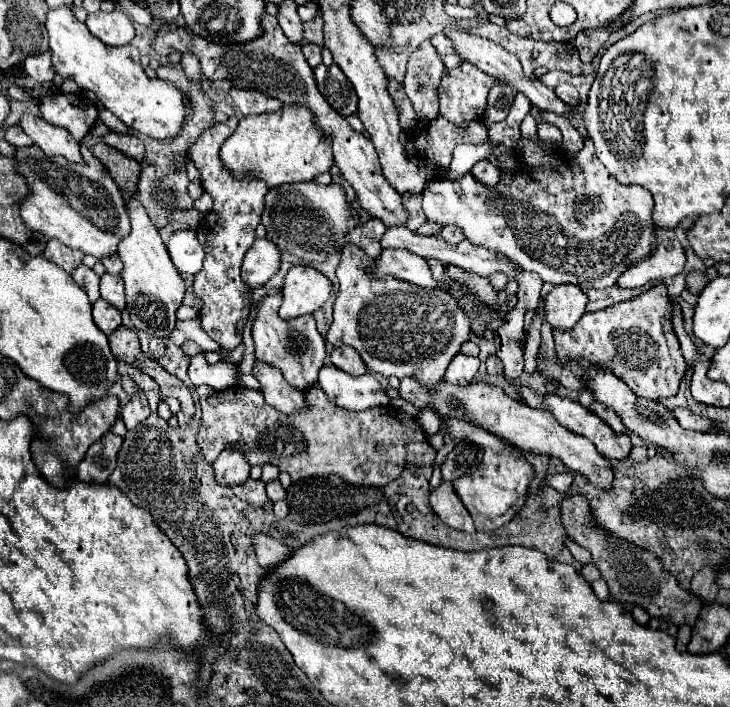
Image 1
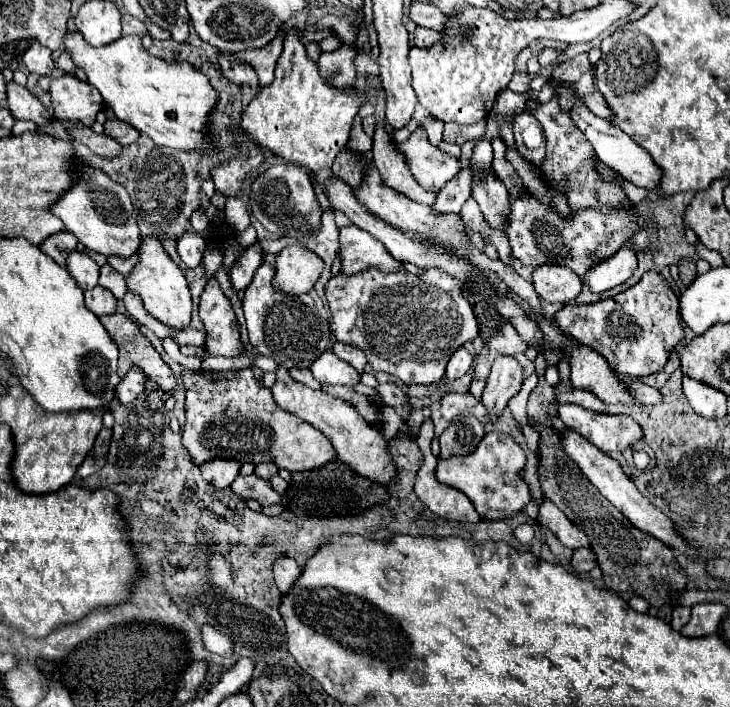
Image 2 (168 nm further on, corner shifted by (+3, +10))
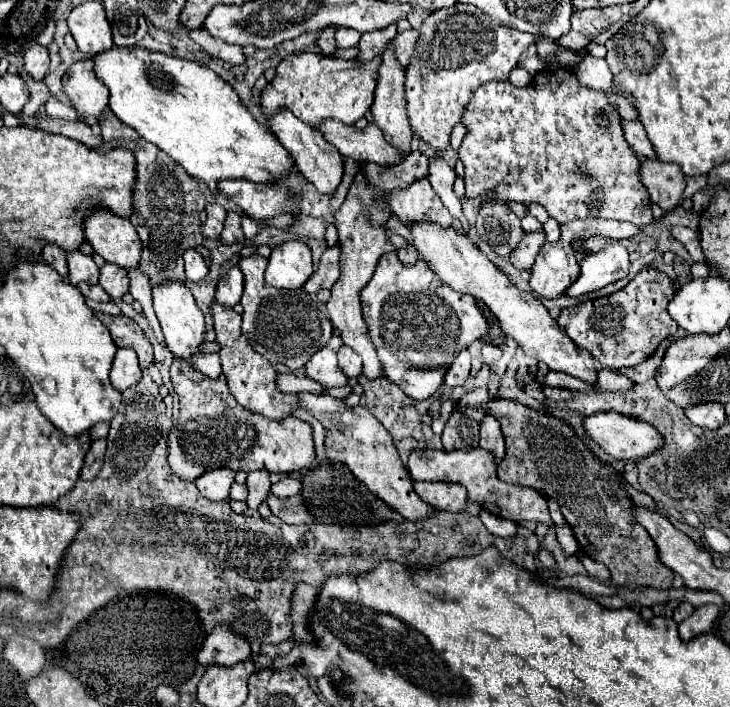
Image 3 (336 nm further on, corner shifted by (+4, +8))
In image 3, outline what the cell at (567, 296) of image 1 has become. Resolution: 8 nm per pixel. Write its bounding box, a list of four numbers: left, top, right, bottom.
[530,242,580,298]

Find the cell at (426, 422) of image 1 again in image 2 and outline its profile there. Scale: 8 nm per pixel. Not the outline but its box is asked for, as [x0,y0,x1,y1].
[415,418,481,524]

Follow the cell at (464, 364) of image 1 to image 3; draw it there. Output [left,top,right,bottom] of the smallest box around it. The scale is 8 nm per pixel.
[444,350,470,386]

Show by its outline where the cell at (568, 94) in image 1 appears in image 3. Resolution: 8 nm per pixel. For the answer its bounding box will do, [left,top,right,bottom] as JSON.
[620,118,656,158]

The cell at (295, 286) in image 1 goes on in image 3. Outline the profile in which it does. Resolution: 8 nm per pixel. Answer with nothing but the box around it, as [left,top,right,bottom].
[266,240,312,290]

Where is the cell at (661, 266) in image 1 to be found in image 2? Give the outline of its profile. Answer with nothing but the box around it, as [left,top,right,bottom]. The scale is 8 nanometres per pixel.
[583,246,637,292]

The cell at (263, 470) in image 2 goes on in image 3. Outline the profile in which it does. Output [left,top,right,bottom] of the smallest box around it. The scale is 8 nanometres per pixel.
[246,470,270,510]

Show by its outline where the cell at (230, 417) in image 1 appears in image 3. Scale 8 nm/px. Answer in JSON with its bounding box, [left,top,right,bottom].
[168,360,316,480]

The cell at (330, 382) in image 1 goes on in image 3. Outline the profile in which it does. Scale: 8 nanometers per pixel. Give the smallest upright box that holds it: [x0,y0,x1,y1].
[306,346,348,388]

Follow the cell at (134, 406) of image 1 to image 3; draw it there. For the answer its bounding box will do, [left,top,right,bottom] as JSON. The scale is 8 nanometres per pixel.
[110,348,142,392]

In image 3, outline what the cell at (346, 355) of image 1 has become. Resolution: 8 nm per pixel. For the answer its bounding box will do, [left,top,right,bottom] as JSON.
[338,346,362,378]

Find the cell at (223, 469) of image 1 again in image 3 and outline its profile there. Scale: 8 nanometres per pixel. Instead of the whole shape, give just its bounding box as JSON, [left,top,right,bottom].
[196,468,235,500]

